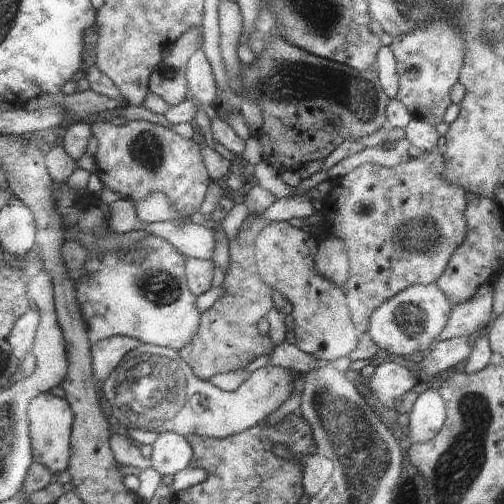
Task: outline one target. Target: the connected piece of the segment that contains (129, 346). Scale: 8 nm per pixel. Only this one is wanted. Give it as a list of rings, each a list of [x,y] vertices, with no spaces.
[[[115,336],[96,344],[96,380],[106,383],[112,373],[123,363],[127,354],[140,348],[144,342],[132,336]]]

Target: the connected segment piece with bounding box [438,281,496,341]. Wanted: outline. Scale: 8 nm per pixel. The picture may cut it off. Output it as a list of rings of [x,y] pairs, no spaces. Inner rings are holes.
[[[495,282],[484,284],[478,288],[468,302],[462,302],[452,307],[451,319],[440,332],[438,340],[451,338],[468,338],[478,330],[478,326],[488,328],[490,323],[490,310],[492,308],[492,292],[496,291]],[[488,322],[488,324],[486,324]]]

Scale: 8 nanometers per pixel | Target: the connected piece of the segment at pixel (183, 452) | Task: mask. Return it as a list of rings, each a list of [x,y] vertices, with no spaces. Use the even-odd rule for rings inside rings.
[[[174,431],[162,432],[154,444],[152,460],[161,476],[176,476],[194,460],[194,446],[188,437]]]

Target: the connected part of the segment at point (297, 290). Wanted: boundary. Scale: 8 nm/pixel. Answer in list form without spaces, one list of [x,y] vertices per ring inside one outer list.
[[[269,221],[256,236],[253,269],[291,302],[297,347],[314,358],[336,360],[356,351],[362,333],[352,320],[346,293],[316,274],[317,251],[318,244],[312,234],[286,221]]]

